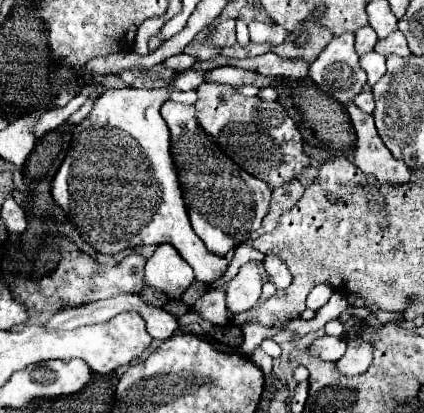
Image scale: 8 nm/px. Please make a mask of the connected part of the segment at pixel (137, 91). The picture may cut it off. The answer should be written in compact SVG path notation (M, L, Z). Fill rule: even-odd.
M187 70L175 76L173 86L169 88L123 88L123 90L107 90L103 92L95 104L91 114L75 126L73 144L67 152L59 172L53 178L51 194L57 206L65 212L73 228L79 236L101 254L117 254L125 248L137 246L161 246L171 244L183 260L195 270L195 276L203 284L213 284L223 276L223 258L207 252L205 244L193 232L187 216L187 208L181 196L175 164L169 152L169 128L159 118L159 106L169 100L175 90L195 90L205 80L205 70Z

